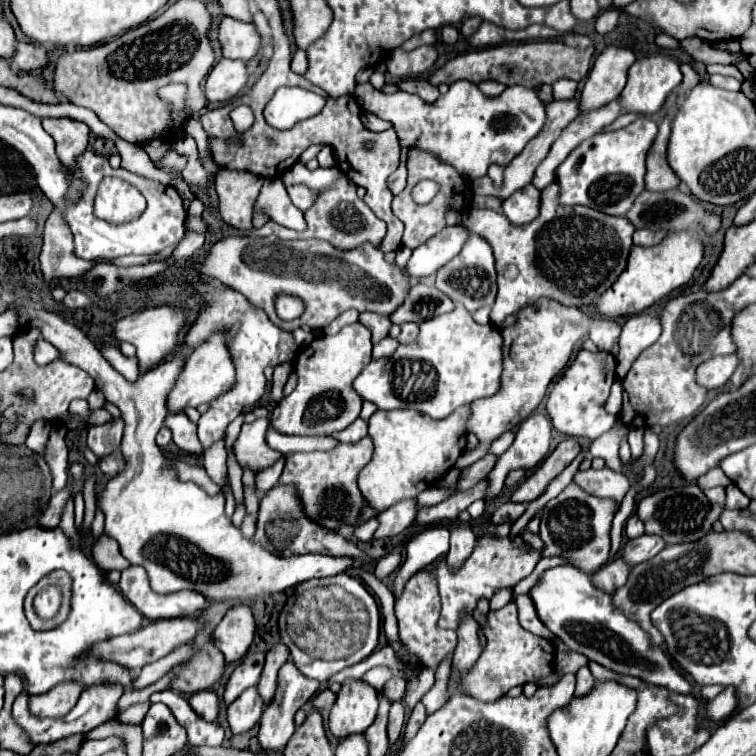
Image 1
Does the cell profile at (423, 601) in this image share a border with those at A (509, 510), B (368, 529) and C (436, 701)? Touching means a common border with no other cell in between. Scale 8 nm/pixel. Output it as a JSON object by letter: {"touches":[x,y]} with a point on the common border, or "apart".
{"A":"apart","B":"apart","C":{"touches":[442,659]}}

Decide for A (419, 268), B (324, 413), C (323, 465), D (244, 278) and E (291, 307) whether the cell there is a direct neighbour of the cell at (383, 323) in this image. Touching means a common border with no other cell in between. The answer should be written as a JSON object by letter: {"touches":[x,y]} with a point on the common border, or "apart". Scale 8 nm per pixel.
{"A":"apart","B":{"touches":[369,331]},"C":"apart","D":{"touches":[376,312]},"E":"apart"}

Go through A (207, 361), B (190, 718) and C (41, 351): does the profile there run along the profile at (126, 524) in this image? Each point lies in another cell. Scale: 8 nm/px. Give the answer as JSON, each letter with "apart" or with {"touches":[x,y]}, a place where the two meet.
{"A":{"touches":[175,384]},"B":"apart","C":{"touches":[52,345]}}

